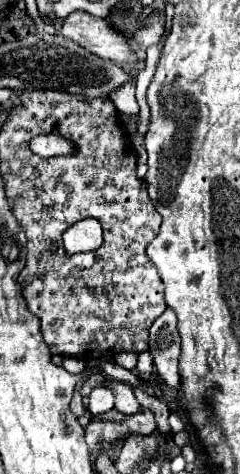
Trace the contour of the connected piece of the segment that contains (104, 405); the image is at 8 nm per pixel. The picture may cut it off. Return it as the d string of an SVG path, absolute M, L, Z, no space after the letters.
M106 387L92 389L92 393L90 393L90 405L88 405L90 413L106 413L112 407L114 407L114 395L112 395L110 389L106 389Z

